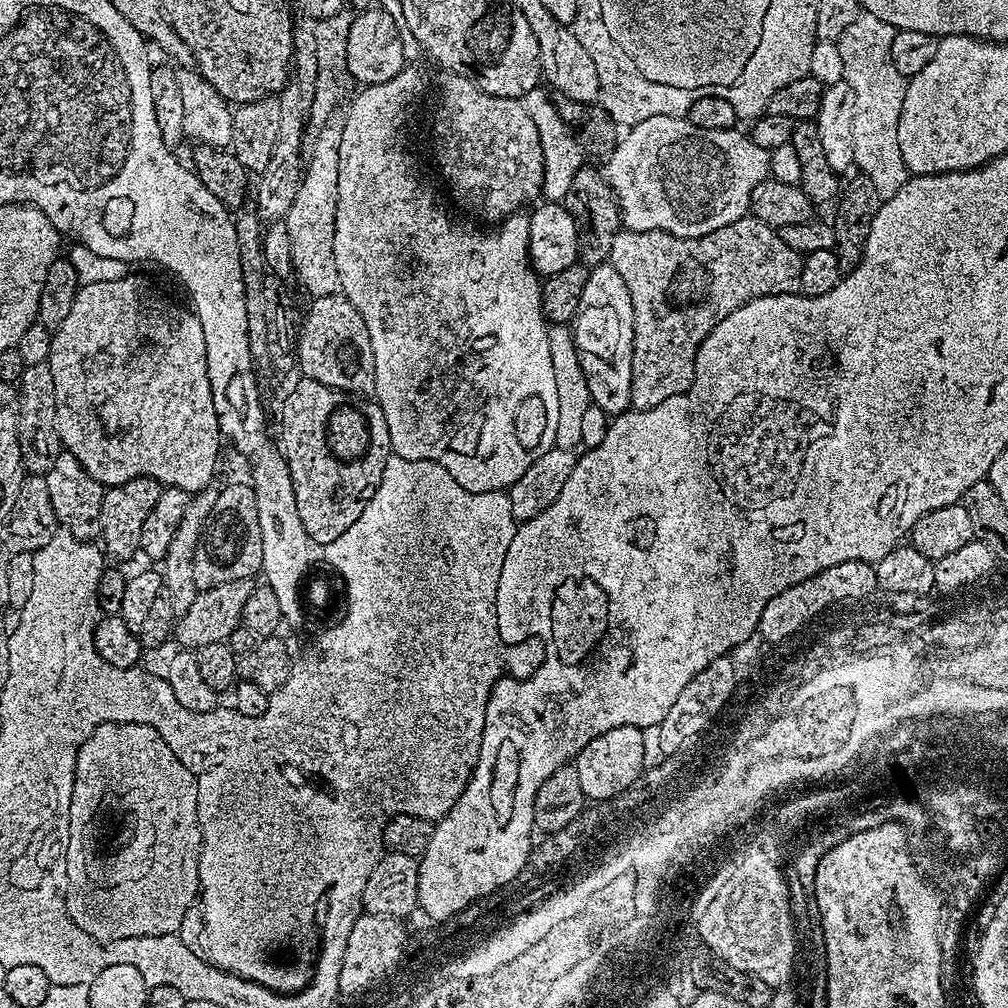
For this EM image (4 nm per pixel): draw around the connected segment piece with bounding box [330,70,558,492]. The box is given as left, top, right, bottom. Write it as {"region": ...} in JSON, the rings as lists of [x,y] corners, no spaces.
{"region":[[[411,70],[399,72],[394,78],[390,78],[390,82],[378,82],[377,84],[369,84],[359,89],[360,93],[352,100],[352,105],[348,108],[348,113],[344,116],[344,124],[339,125],[340,129],[340,145],[338,146],[338,190],[336,191],[336,214],[330,229],[330,247],[334,254],[334,266],[336,267],[334,276],[340,280],[339,291],[344,297],[354,306],[354,310],[358,310],[358,314],[362,314],[362,322],[366,322],[366,330],[370,330],[370,346],[374,350],[374,382],[376,383],[376,391],[374,399],[380,403],[380,412],[382,423],[385,428],[390,430],[390,442],[392,443],[392,452],[402,458],[410,458],[411,460],[429,460],[438,466],[442,466],[450,474],[450,478],[454,478],[454,482],[458,482],[458,486],[462,486],[471,492],[499,492],[511,488],[514,482],[518,482],[518,478],[522,478],[522,474],[526,474],[526,470],[530,470],[530,466],[534,466],[534,462],[538,458],[542,458],[542,454],[546,454],[546,450],[550,450],[556,443],[556,431],[558,430],[558,386],[554,383],[554,362],[550,362],[550,342],[548,341],[549,325],[544,319],[544,310],[540,306],[540,289],[541,277],[537,276],[532,271],[532,265],[528,263],[528,216],[517,214],[508,217],[507,220],[499,221],[489,232],[471,232],[468,228],[459,228],[454,221],[448,217],[448,212],[442,205],[436,201],[436,196],[430,189],[424,185],[424,180],[420,177],[420,172],[416,169],[416,160],[408,153],[408,132],[404,127],[408,124],[408,107],[416,100],[416,95],[420,92],[420,76]]]}

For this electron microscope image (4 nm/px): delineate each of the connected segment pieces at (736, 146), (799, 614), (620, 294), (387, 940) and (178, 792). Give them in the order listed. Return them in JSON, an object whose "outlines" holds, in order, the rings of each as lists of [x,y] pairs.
{"outlines":[[[[655,115],[631,125],[621,135],[615,149],[605,157],[602,175],[616,201],[621,225],[627,231],[702,237],[749,213],[754,187],[769,177],[770,156],[739,129],[702,130],[685,117]]],[[[861,560],[838,562],[838,566],[830,566],[830,570],[814,574],[806,578],[806,582],[798,582],[782,590],[782,594],[774,594],[774,598],[766,602],[766,610],[762,610],[758,629],[759,639],[765,645],[780,644],[783,640],[790,639],[803,624],[810,623],[819,612],[826,611],[831,604],[847,605],[848,599],[852,596],[857,596],[864,602],[868,600],[868,596],[875,597],[877,592],[876,569],[873,565]]],[[[611,262],[591,265],[585,288],[578,298],[575,316],[570,321],[572,337],[576,349],[580,351],[580,365],[586,377],[586,386],[592,395],[592,402],[598,405],[609,417],[619,416],[629,411],[632,402],[632,343],[634,342],[634,306],[630,302],[630,290],[626,290],[626,282],[618,270],[614,270]]],[[[364,912],[350,929],[350,939],[346,942],[346,954],[340,963],[339,987],[341,997],[356,996],[375,989],[375,984],[387,972],[395,970],[405,959],[406,932],[399,919],[386,914]]],[[[102,723],[92,731],[90,738],[79,748],[75,762],[74,791],[68,807],[67,860],[70,882],[78,888],[76,904],[73,903],[72,920],[82,930],[100,943],[112,943],[126,938],[142,937],[145,940],[166,938],[182,924],[184,916],[199,897],[201,830],[197,814],[197,782],[190,770],[182,765],[165,740],[146,723]]]]}

